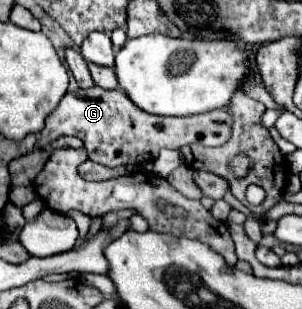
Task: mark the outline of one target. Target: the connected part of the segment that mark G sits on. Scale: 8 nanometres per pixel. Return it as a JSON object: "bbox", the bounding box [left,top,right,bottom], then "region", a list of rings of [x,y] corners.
{"bbox":[41,89,231,167],"region":[[[75,89],[69,91],[57,109],[49,113],[45,121],[45,129],[41,131],[41,149],[49,149],[49,143],[61,135],[79,137],[83,143],[89,159],[95,163],[103,163],[105,167],[119,167],[119,165],[141,165],[143,161],[153,161],[161,149],[179,149],[181,145],[193,145],[193,143],[203,143],[203,145],[223,145],[229,139],[229,129],[231,129],[231,117],[225,113],[225,109],[213,109],[201,115],[191,115],[191,117],[153,117],[149,113],[141,113],[129,97],[125,97],[125,91],[121,89]]]}

